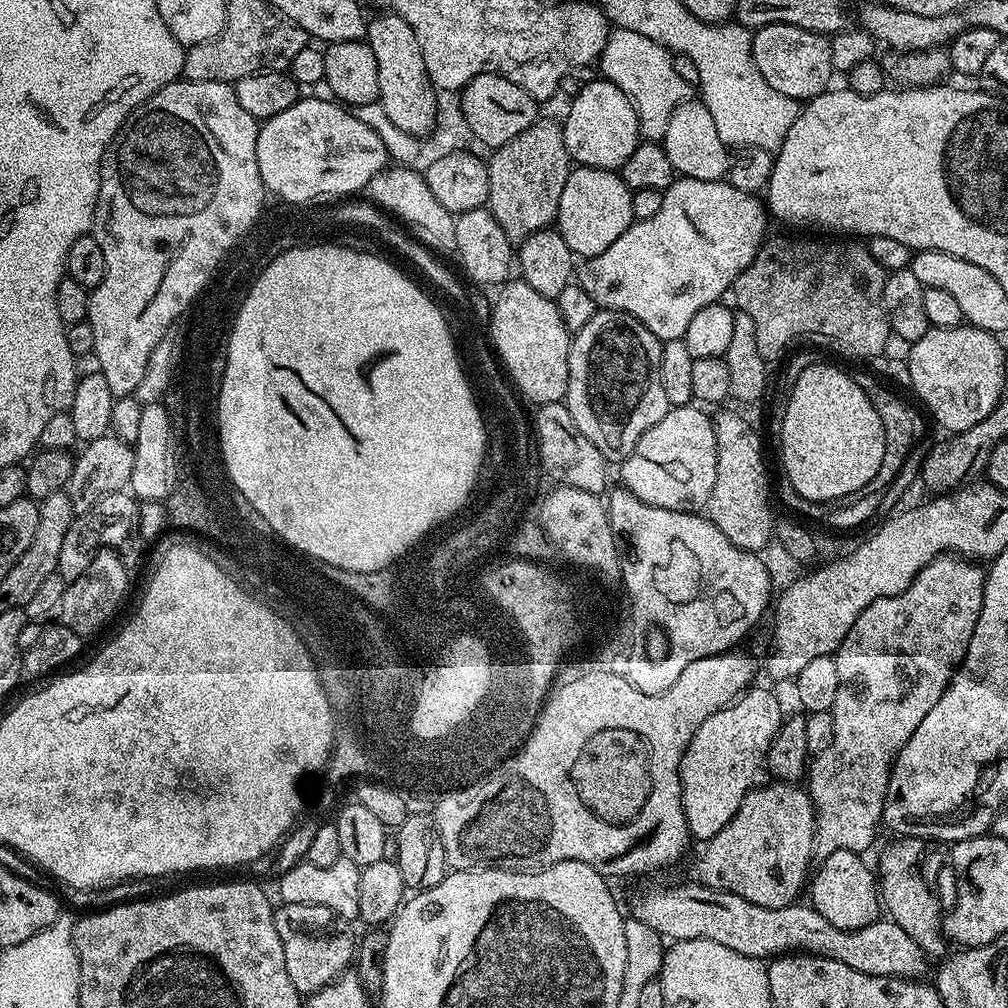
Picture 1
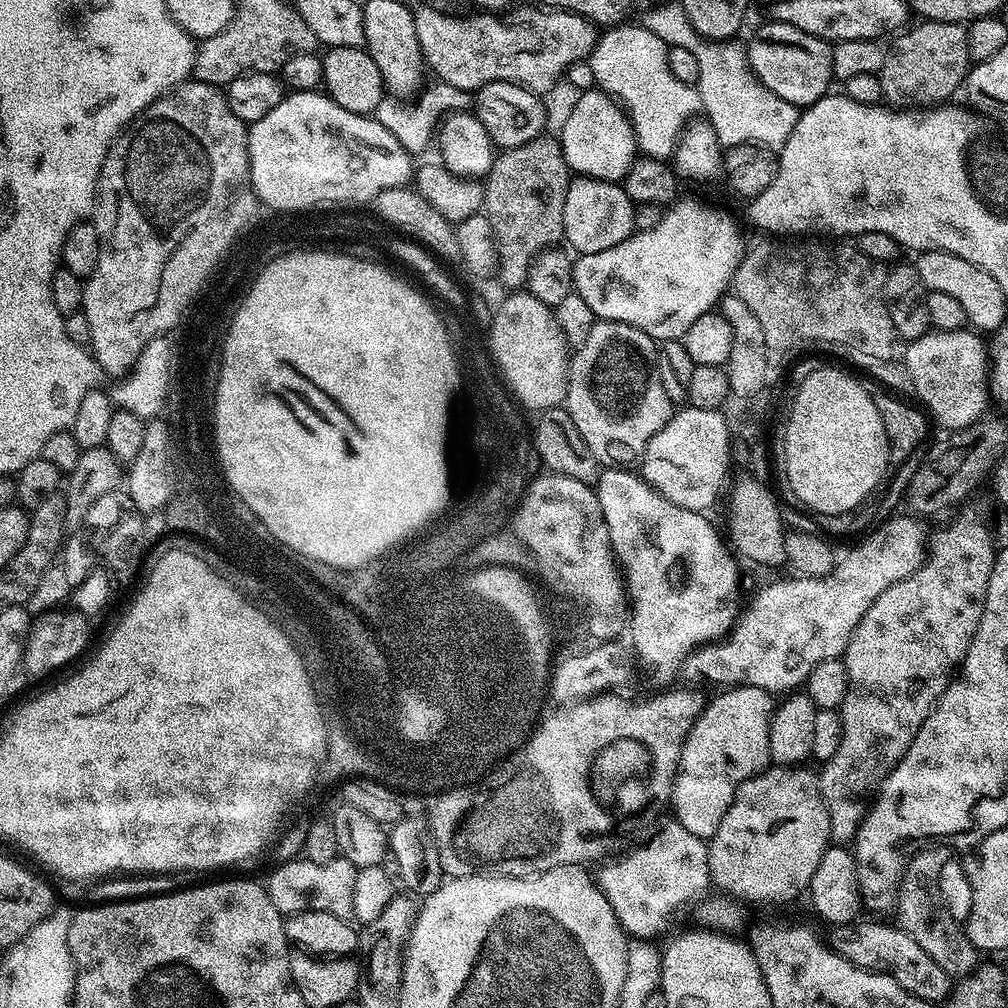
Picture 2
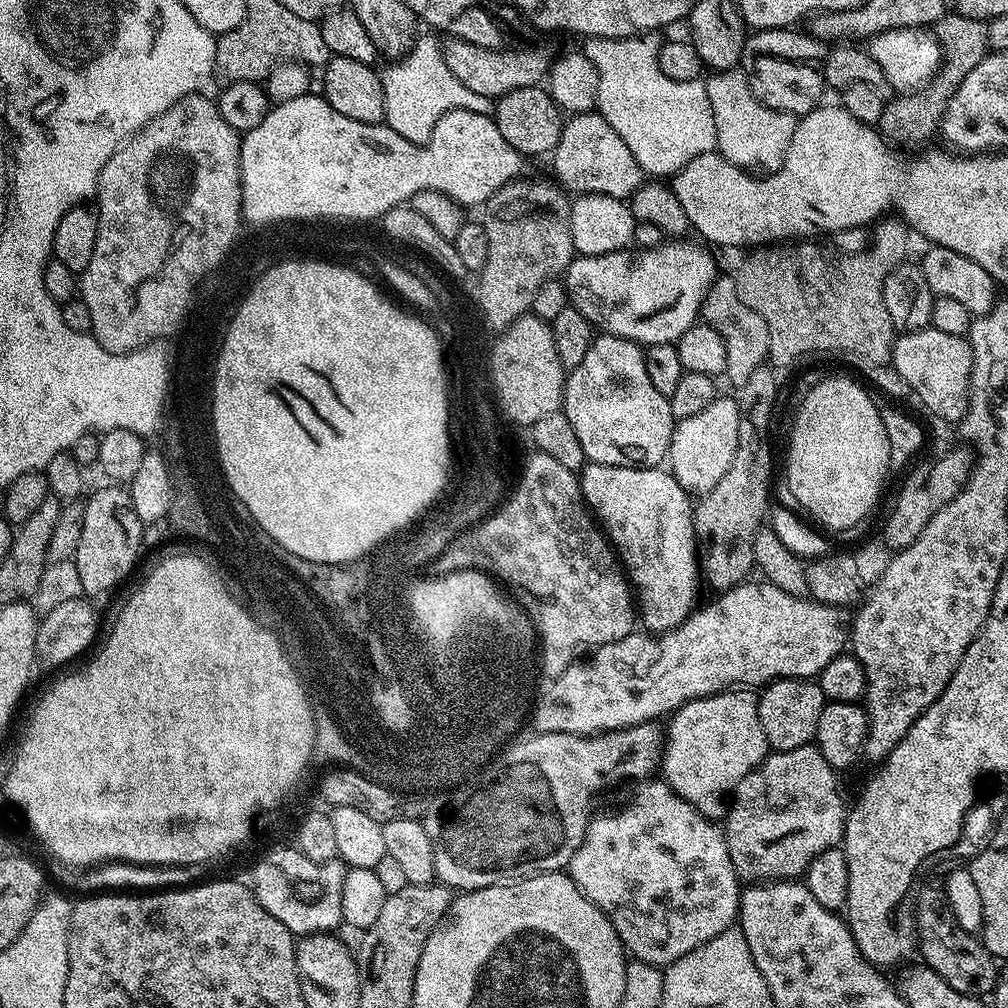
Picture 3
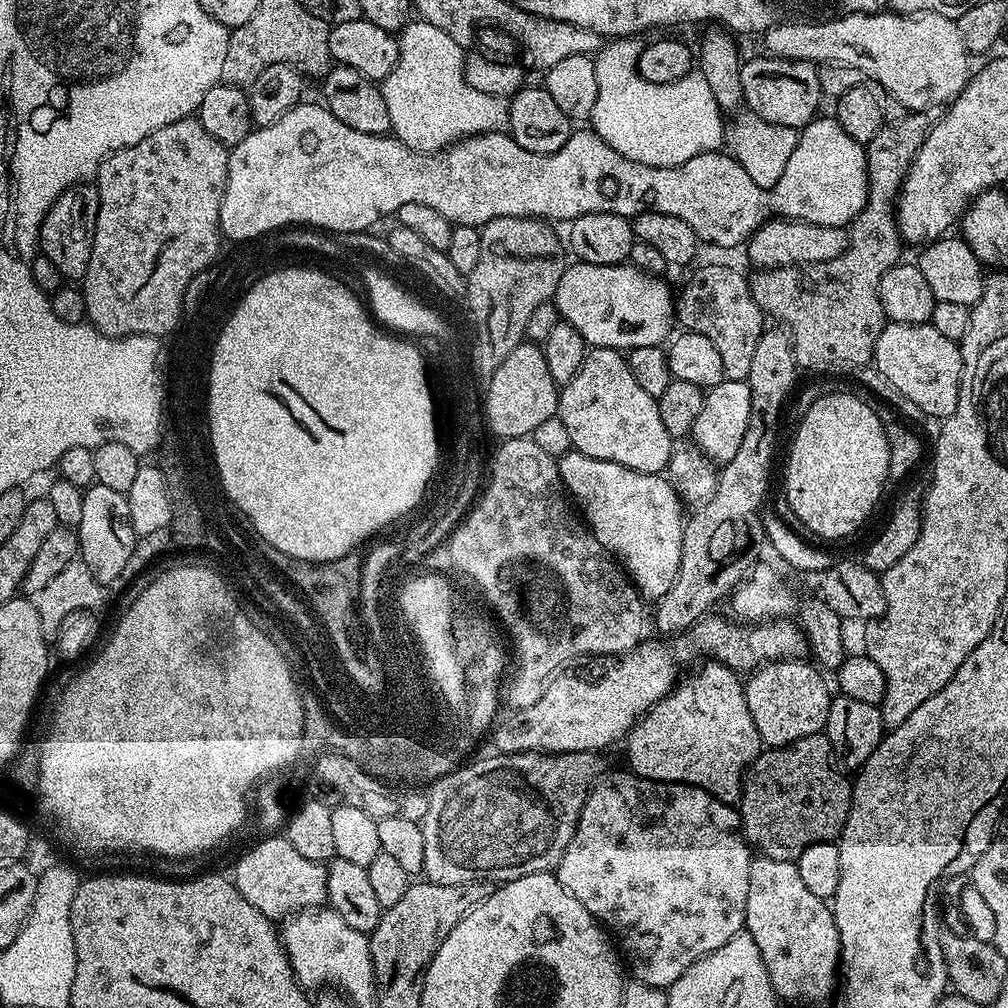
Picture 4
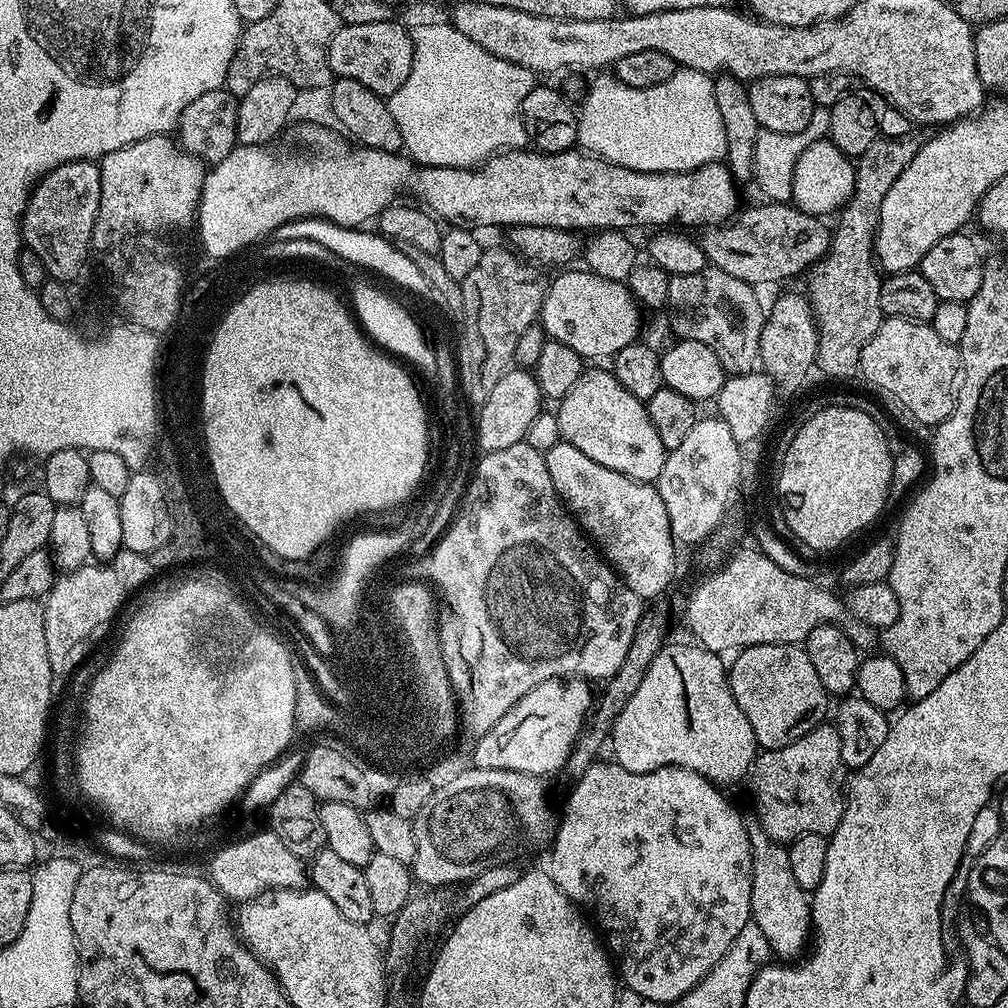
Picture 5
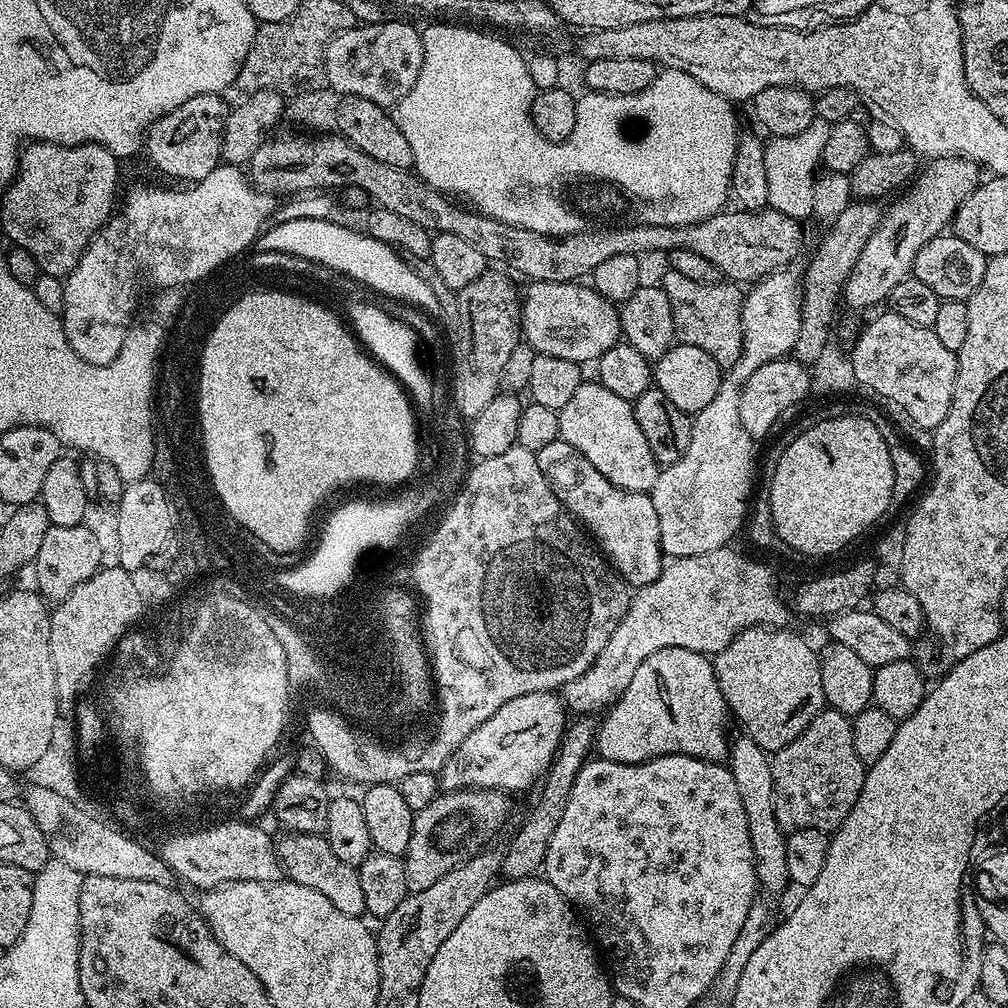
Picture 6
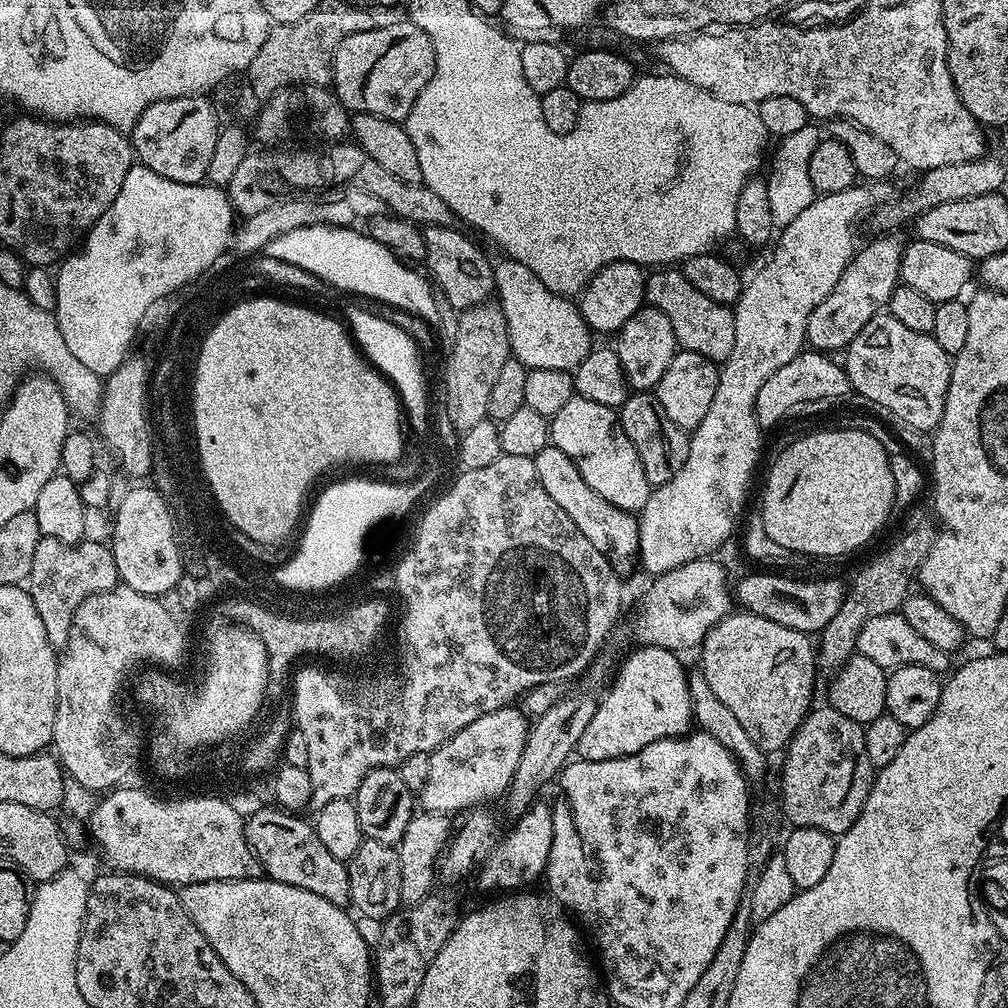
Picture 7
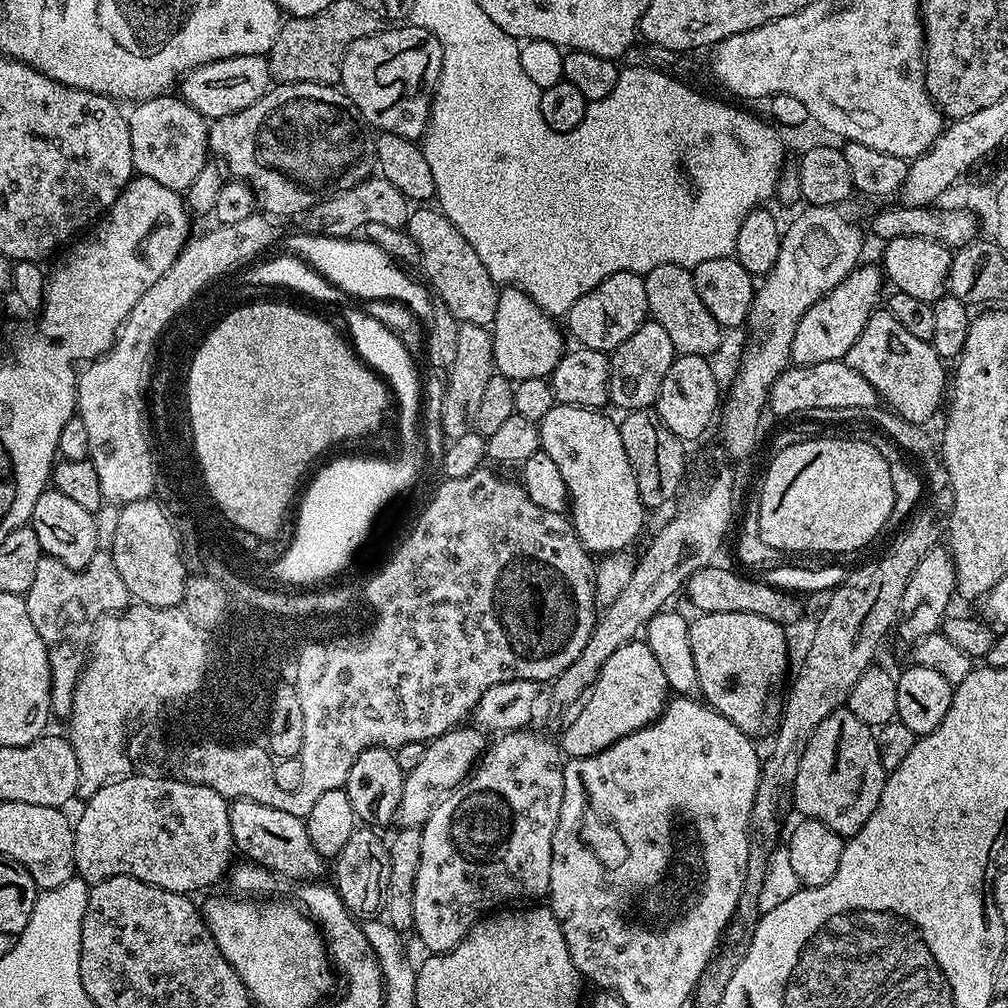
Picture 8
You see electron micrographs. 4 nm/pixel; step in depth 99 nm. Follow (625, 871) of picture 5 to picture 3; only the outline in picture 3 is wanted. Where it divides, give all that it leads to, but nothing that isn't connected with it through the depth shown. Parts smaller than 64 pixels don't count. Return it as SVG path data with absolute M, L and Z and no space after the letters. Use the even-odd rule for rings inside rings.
M645 778L633 788L636 789L633 790L632 797L617 812L608 812L605 816L596 814L589 819L586 834L582 838L578 850L574 850L566 871L578 886L578 890L582 890L582 894L586 894L586 898L590 898L590 902L594 902L594 906L598 906L606 914L606 918L614 926L621 944L624 945L625 953L632 960L641 960L663 970L668 965L678 962L678 958L690 954L690 950L710 942L710 938L718 938L718 934L722 934L727 928L731 928L737 923L742 881L736 875L734 866L730 862L730 850L724 837L724 829L717 821L709 820L697 808L690 806L690 802L686 802L680 797L663 779Z

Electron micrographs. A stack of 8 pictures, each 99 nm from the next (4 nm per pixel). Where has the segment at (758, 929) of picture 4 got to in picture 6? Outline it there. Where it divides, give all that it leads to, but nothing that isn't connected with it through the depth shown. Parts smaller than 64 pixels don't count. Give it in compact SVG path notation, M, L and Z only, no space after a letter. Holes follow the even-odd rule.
M746 734L731 741L726 757L726 767L734 774L734 782L738 786L738 794L742 798L742 810L746 810L746 822L750 830L750 846L756 859L756 883L768 892L780 892L789 887L790 881L786 870L785 829L780 827L774 814L774 774L769 753L765 752L754 738Z

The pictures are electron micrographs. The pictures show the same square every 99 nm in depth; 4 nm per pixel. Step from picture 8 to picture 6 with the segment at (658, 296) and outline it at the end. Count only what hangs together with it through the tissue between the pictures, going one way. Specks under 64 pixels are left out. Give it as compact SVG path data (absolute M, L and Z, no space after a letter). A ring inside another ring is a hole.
M671 270L665 271L662 287L666 290L666 298L670 298L670 310L674 310L674 326L676 327L676 340L681 344L698 346L698 350L706 350L714 362L722 370L727 370L738 362L744 347L742 346L742 306L744 305L744 296L741 289L732 282L717 282L715 284L703 284L702 282L693 282L683 274L678 274Z

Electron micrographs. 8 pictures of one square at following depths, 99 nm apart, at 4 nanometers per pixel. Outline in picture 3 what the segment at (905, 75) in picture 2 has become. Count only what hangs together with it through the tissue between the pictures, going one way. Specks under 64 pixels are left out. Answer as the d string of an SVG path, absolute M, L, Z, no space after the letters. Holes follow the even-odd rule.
M949 14L936 21L934 35L942 49L940 69L936 72L936 77L915 92L897 95L897 100L889 99L882 110L878 131L893 145L920 144L931 132L935 133L939 129L950 98L954 98L966 74L970 74L970 70L974 70L974 66L978 66L978 62L982 62L990 51L988 25L983 20Z

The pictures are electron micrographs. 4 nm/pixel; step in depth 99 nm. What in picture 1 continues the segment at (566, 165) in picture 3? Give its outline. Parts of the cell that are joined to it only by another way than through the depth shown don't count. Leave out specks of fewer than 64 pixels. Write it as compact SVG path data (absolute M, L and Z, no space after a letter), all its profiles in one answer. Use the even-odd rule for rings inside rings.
M603 78L581 83L578 89L580 93L573 98L568 117L562 120L569 157L585 168L623 168L634 147L634 109L628 95Z

